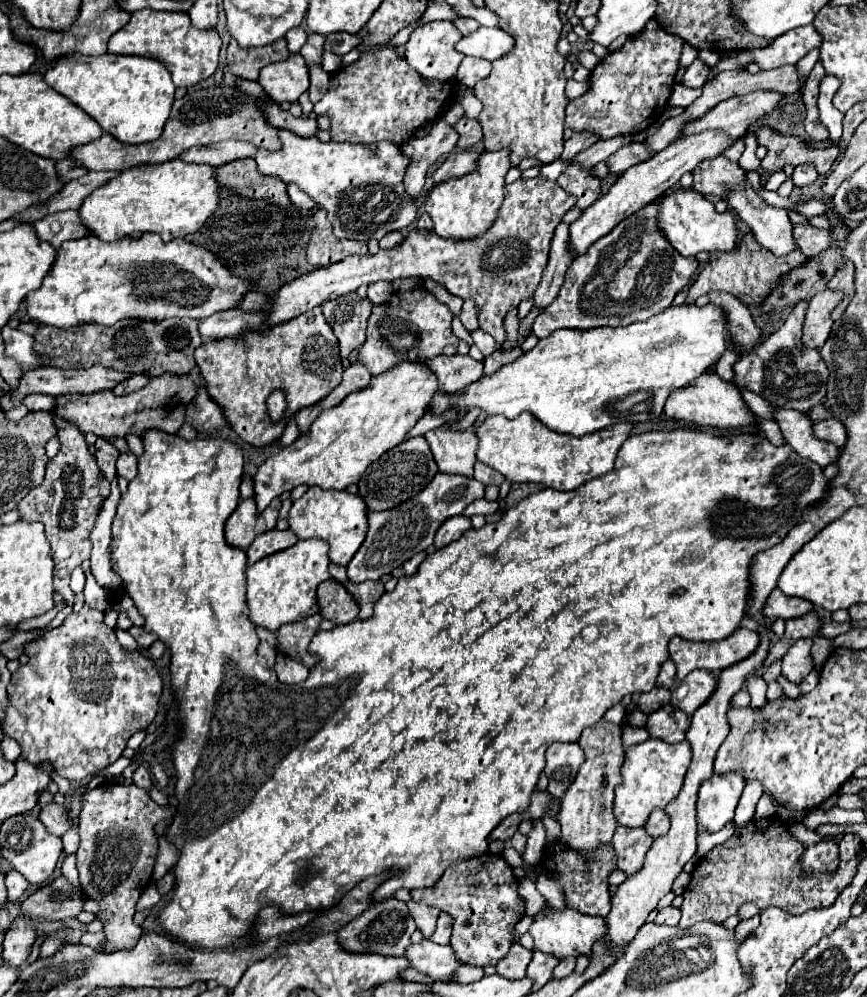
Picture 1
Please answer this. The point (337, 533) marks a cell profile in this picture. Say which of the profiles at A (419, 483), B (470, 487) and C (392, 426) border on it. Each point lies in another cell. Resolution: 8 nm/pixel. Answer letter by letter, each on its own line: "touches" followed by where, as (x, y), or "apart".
A: touches (363, 502)
B: touches (363, 540)
C: touches (326, 488)

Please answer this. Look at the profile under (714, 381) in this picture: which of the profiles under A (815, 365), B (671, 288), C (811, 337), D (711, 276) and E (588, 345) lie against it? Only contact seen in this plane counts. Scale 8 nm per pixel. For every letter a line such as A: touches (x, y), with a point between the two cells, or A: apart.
A: touches (736, 386)
B: apart
C: apart
D: apart
E: touches (679, 387)

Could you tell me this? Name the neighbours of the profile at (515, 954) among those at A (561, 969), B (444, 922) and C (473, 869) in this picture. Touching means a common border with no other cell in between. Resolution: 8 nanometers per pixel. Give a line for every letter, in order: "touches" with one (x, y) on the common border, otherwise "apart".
A: apart
B: apart
C: touches (505, 955)

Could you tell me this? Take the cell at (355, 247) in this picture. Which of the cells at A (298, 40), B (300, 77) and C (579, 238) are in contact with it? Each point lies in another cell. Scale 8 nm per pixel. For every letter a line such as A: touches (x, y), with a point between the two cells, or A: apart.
A: apart
B: apart
C: apart

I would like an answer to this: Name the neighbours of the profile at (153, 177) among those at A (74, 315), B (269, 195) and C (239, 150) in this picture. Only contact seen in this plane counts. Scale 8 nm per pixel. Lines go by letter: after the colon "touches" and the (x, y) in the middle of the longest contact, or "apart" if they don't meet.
A: touches (135, 236)
B: touches (216, 179)
C: touches (196, 162)

